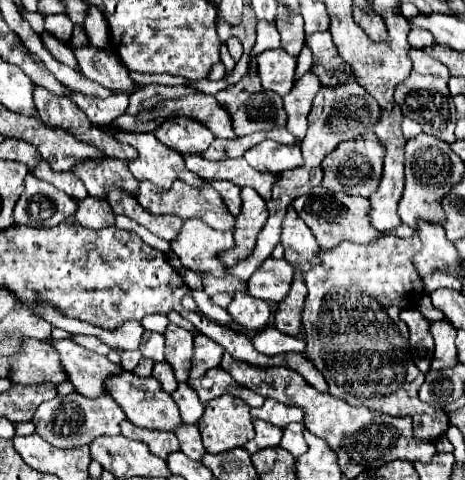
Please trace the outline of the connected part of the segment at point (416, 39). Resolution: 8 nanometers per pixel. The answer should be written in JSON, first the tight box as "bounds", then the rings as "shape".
{"bounds":[409,27,433,49],"shape":[[[413,27],[413,29],[411,29],[411,33],[409,33],[409,45],[411,45],[411,47],[415,47],[415,49],[423,49],[423,47],[433,45],[433,37],[431,37],[431,33],[429,33],[429,31]]]}

